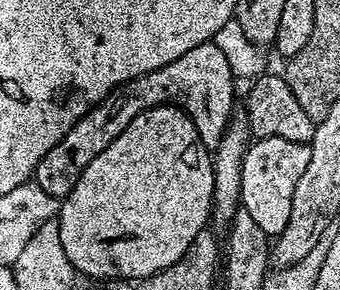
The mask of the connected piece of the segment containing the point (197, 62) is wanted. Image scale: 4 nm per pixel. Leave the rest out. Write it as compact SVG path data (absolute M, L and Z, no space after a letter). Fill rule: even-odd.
M213 40L200 44L192 48L192 52L184 52L180 60L172 60L172 64L164 64L164 68L156 68L144 76L134 78L131 82L125 82L107 98L97 102L86 113L85 121L102 122L102 130L71 130L68 136L64 136L64 140L60 140L60 144L56 144L56 148L52 148L52 152L48 152L48 156L44 156L44 160L40 160L40 164L36 164L32 180L37 186L44 188L48 196L59 200L66 198L72 192L72 188L76 188L76 180L80 180L84 168L88 168L88 164L96 160L103 144L111 138L120 136L120 132L128 128L128 124L137 114L163 104L177 106L183 110L192 120L192 124L196 124L200 140L207 150L217 151L230 119L236 113L234 85L236 79L232 68L228 68L224 52L216 48Z

